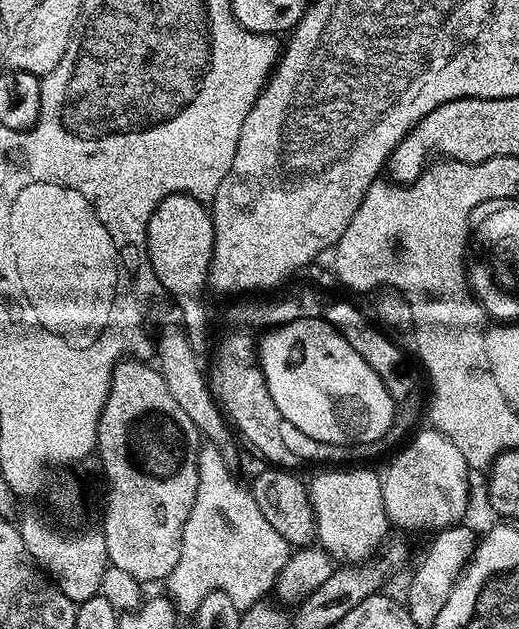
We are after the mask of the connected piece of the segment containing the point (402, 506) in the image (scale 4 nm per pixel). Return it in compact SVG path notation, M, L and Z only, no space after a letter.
M427 427L411 439L407 447L402 446L391 457L394 458L382 474L384 509L390 524L407 531L456 526L464 520L461 518L469 503L466 458L446 435L434 427Z

